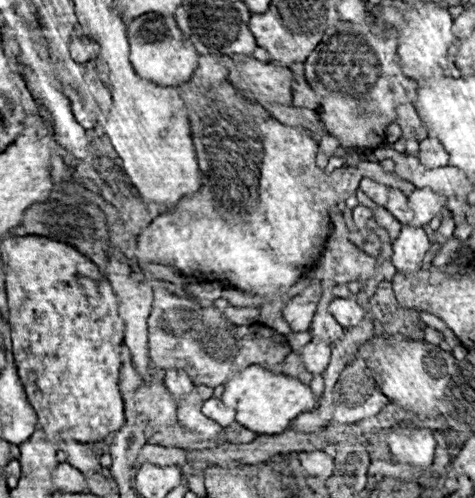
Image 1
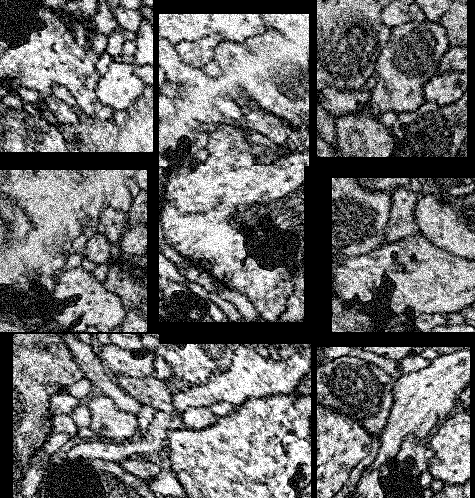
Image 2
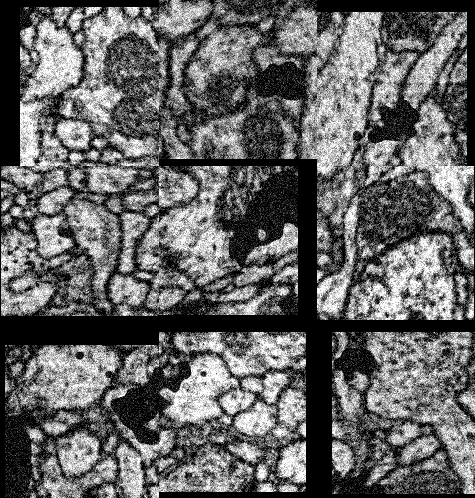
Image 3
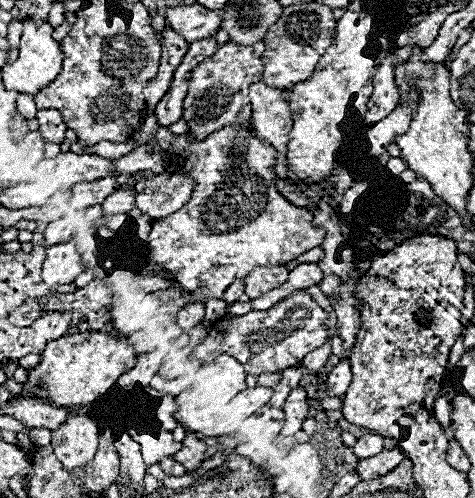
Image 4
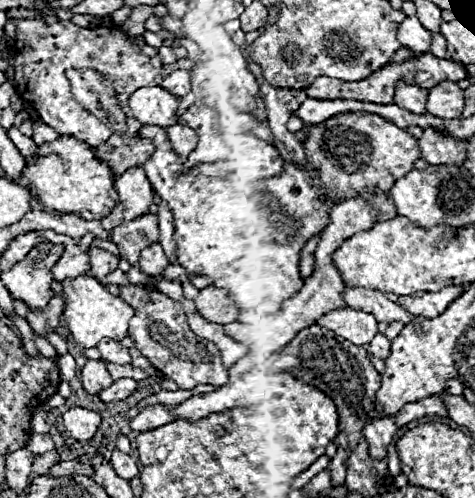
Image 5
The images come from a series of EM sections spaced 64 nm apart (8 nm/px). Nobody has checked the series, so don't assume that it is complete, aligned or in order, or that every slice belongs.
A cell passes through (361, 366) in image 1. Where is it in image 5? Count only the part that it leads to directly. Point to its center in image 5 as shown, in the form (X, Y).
(29, 281)

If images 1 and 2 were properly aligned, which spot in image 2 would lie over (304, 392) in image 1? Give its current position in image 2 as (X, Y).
(73, 273)

